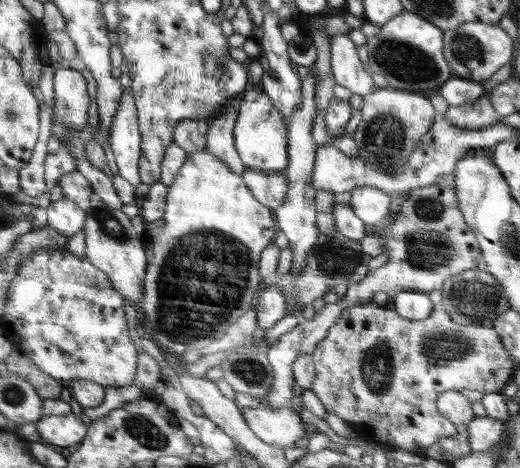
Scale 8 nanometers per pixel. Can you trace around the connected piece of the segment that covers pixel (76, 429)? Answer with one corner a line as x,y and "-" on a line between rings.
76,412
65,416
42,416
36,423
41,439
47,444
68,448
81,443
86,436
87,425
77,419

